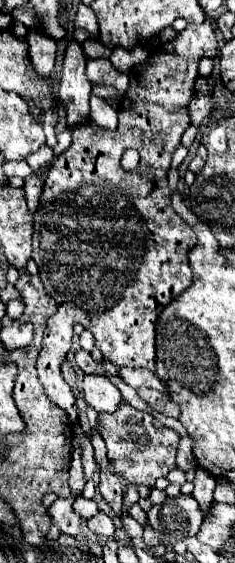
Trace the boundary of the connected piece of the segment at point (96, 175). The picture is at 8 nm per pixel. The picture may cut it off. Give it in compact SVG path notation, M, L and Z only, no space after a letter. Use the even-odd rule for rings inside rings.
M206 20L204 24L188 24L176 38L172 38L170 42L164 42L160 46L160 50L156 54L150 54L146 58L146 62L142 62L140 66L134 68L132 72L132 84L130 84L130 90L124 94L122 102L120 102L118 112L120 112L120 122L118 122L118 128L114 132L110 130L102 130L100 126L96 126L94 122L84 122L80 124L80 128L74 128L72 130L72 144L70 148L60 154L56 160L54 160L54 168L50 166L46 178L44 178L44 188L42 188L42 196L40 196L40 206L34 214L34 262L38 264L40 268L40 280L46 288L46 292L56 300L58 304L58 312L48 320L48 326L46 326L46 332L44 332L44 340L42 340L42 350L38 354L38 378L48 394L48 398L58 404L62 410L66 410L66 414L70 416L70 420L76 424L76 398L72 394L72 388L66 383L61 375L62 362L70 350L70 338L72 338L72 326L74 324L84 324L86 330L92 332L94 340L96 340L96 348L102 352L104 360L110 360L114 362L116 366L128 366L128 368L148 368L148 370L154 370L156 368L156 350L154 350L154 326L156 326L156 320L158 320L158 314L162 312L162 308L172 300L176 298L186 286L192 284L192 272L188 268L188 250L196 244L196 234L194 230L190 230L190 226L174 212L174 208L170 206L170 190L168 190L168 180L166 180L166 172L170 170L170 160L172 160L172 152L180 146L180 138L184 134L184 130L190 126L190 114L188 114L188 104L190 100L194 98L194 82L198 78L198 62L204 58L214 58L218 52L218 40L216 40L216 34L214 34L214 28L212 24ZM128 148L134 148L138 150L140 154L140 164L136 170L132 172L126 172L122 166L120 166L120 156L124 154L124 150Z

